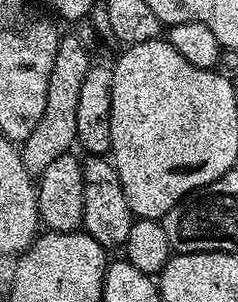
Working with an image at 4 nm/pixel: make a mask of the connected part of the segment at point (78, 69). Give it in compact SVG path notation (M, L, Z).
M75 34L61 35L58 54L54 54L54 67L50 70L50 87L46 90L46 110L38 121L38 126L34 126L30 138L23 140L20 148L20 157L30 173L43 172L54 159L73 151L78 130L78 94L82 91L82 81L86 79L90 67L88 51L89 47Z

